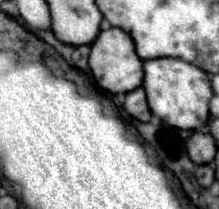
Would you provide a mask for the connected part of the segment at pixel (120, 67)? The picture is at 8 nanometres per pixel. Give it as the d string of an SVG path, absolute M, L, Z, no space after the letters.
M109 27L95 37L89 53L89 69L97 85L109 93L129 93L143 83L143 61L135 53L133 39L119 27Z

